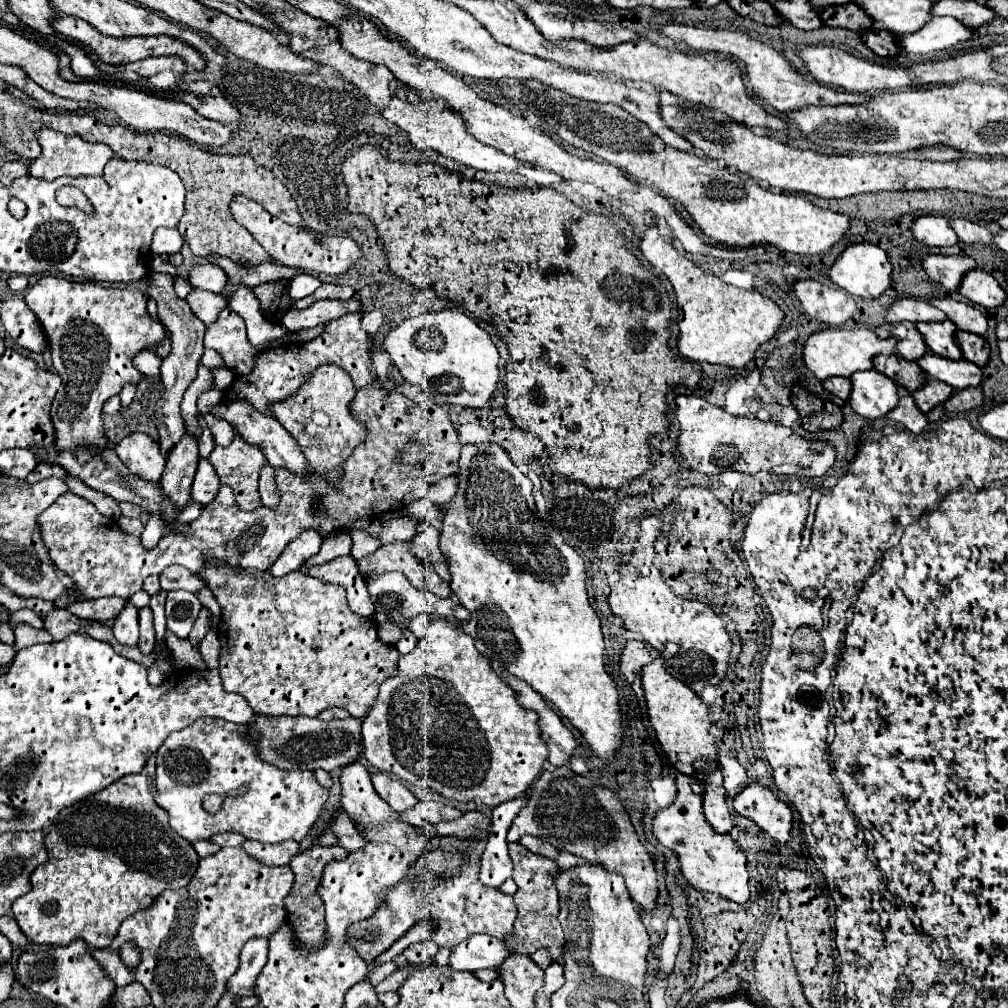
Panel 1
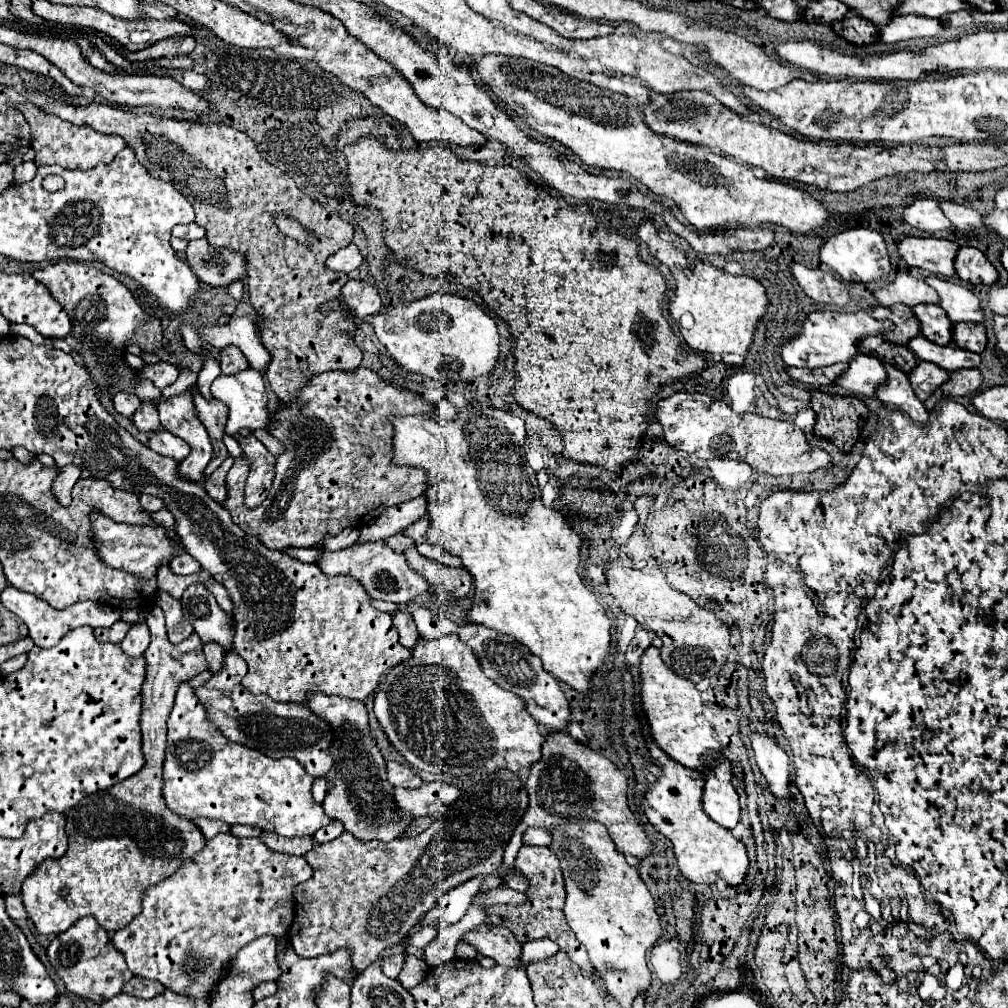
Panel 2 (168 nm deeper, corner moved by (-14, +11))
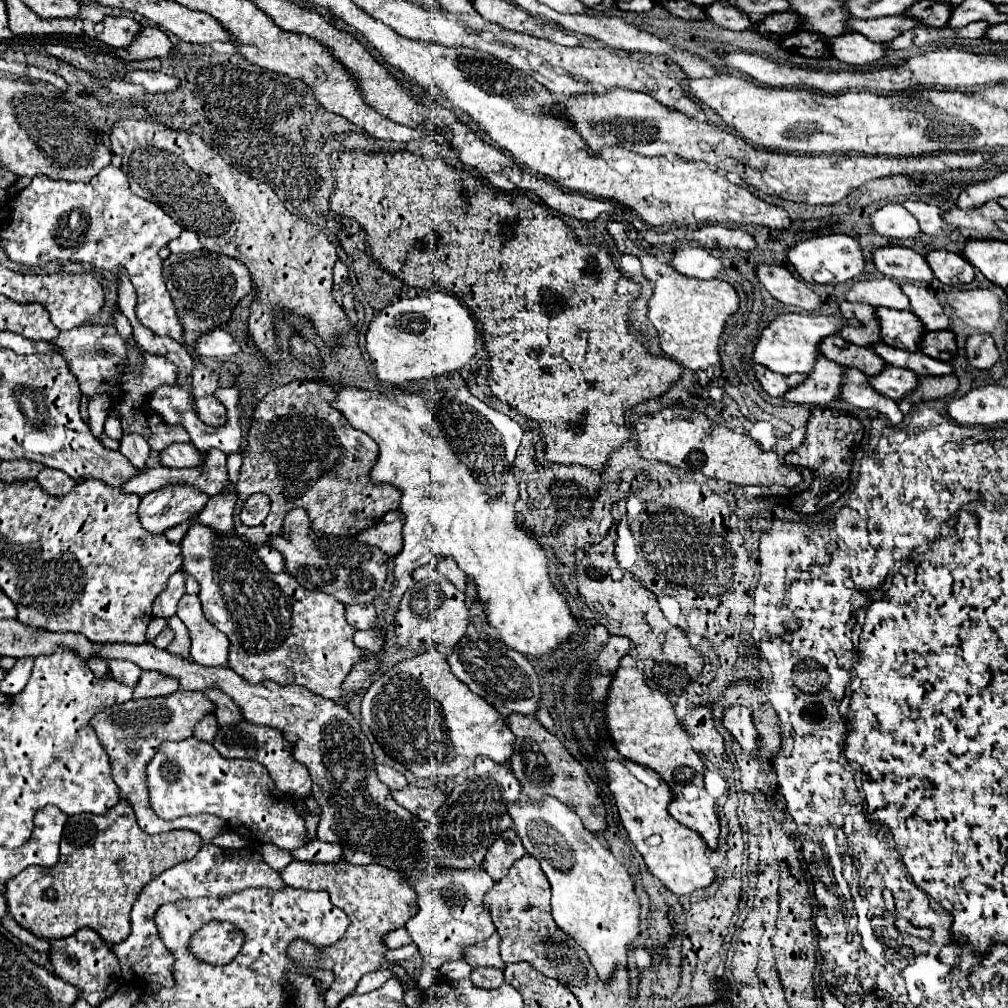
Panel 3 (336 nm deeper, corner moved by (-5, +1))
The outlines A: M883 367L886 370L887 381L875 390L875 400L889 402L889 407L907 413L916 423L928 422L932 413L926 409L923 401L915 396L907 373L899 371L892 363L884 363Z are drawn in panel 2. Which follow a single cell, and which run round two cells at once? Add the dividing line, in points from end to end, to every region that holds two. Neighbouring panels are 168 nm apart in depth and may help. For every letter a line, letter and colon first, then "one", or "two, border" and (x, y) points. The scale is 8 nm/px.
A: one

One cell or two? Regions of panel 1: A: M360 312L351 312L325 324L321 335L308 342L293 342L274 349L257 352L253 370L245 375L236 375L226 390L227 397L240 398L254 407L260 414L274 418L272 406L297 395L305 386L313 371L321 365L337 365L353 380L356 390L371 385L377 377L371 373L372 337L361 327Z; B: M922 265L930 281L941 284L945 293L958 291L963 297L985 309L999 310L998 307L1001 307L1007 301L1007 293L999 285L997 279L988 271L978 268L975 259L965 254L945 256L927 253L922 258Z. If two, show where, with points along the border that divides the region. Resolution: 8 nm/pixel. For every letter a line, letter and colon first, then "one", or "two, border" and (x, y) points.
A: one
B: two, border (977, 268), (970, 270), (963, 277), (958, 290)

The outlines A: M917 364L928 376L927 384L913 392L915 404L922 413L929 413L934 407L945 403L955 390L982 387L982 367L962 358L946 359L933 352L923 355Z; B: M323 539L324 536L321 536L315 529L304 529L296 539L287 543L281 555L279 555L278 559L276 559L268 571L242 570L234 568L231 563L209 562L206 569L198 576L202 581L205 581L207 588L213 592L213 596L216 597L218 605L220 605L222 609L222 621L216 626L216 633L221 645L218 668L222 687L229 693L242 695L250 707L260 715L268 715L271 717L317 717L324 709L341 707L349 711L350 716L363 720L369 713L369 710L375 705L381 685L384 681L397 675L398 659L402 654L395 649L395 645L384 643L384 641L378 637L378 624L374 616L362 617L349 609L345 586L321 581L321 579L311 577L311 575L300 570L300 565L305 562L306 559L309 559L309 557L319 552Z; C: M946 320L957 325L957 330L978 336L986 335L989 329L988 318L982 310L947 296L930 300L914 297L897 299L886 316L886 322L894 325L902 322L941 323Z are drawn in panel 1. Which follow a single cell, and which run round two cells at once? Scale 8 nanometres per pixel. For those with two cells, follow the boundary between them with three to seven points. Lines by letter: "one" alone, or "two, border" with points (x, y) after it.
A: two, border (928, 378), (935, 378), (946, 382), (956, 389)
B: two, border (299, 570), (293, 569), (281, 575), (274, 575), (267, 571)
C: two, border (930, 300), (932, 304), (946, 315), (947, 319)

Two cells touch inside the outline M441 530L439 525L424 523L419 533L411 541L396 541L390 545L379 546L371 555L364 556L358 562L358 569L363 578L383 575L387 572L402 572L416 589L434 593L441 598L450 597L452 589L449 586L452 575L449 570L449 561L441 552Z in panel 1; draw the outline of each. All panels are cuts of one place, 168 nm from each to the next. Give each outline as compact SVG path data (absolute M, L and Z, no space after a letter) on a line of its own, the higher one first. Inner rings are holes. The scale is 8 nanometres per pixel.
M424 523L419 533L411 540L412 553L423 563L435 569L444 581L451 581L452 575L449 570L449 561L441 552L440 547L441 530L439 525Z
M396 541L390 545L379 546L373 554L360 559L358 567L363 578L398 571L402 572L416 589L429 591L441 598L450 597L452 593L449 582L444 581L435 569L412 553L410 541Z

